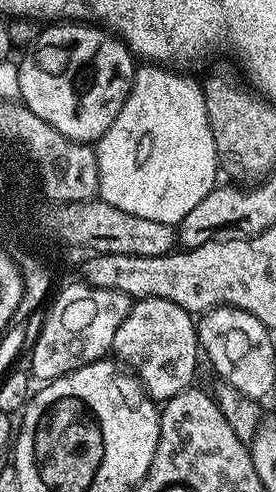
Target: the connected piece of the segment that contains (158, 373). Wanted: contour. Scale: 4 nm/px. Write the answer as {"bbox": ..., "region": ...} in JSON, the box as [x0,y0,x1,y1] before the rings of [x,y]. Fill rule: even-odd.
{"bbox":[113,298,200,402],"region":[[[164,298],[134,300],[128,318],[116,330],[113,355],[118,355],[128,367],[134,368],[142,388],[157,402],[170,400],[195,383],[194,371],[200,360],[200,345],[196,320],[185,308]]]}

